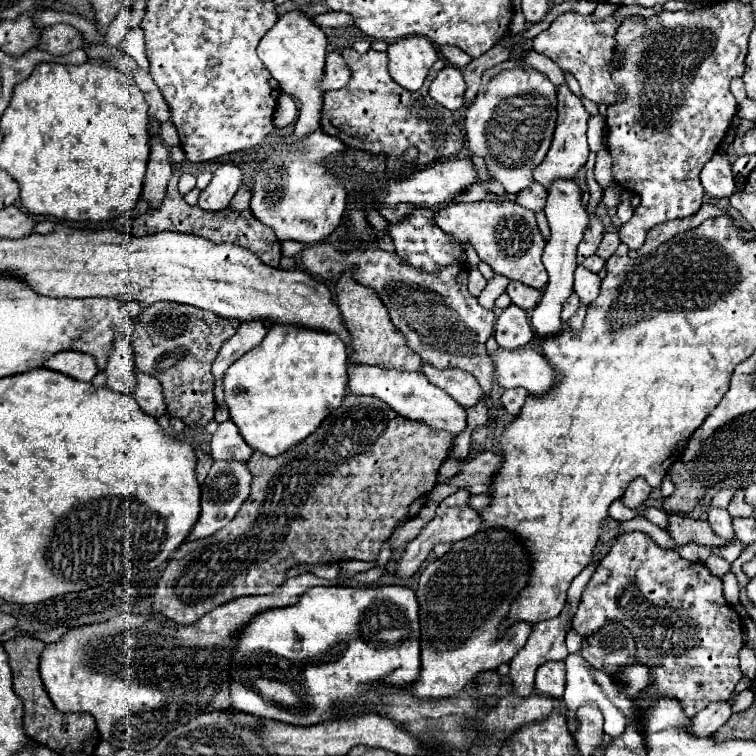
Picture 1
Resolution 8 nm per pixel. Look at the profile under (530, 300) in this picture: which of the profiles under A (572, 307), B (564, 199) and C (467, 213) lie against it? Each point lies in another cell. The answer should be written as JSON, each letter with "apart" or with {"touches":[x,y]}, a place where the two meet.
{"A":"apart","B":{"touches":[538,303]},"C":{"touches":[526,285]}}

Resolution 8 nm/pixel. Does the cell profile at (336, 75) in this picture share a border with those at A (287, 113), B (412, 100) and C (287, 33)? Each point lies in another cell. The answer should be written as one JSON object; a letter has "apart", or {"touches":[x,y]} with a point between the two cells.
{"A":"apart","B":{"touches":[349,76]},"C":{"touches":[322,75]}}

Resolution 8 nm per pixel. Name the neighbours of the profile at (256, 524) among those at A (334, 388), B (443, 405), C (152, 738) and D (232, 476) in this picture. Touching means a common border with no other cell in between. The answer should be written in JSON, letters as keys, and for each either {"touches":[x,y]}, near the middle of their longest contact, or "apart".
{"A":{"touches":[304,439]},"B":{"touches":[401,414]},"C":{"touches":[229,601]},"D":{"touches":[235,514]}}

